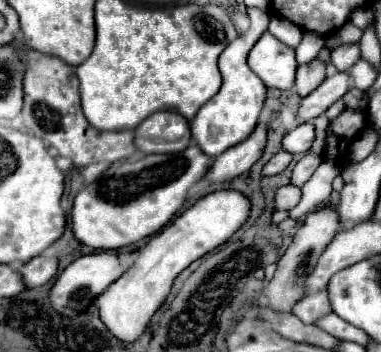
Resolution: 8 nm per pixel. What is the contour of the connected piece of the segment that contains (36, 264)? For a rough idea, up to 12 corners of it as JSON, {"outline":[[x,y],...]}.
{"outline":[[37,256],[19,266],[25,288],[47,284],[57,260]]}

